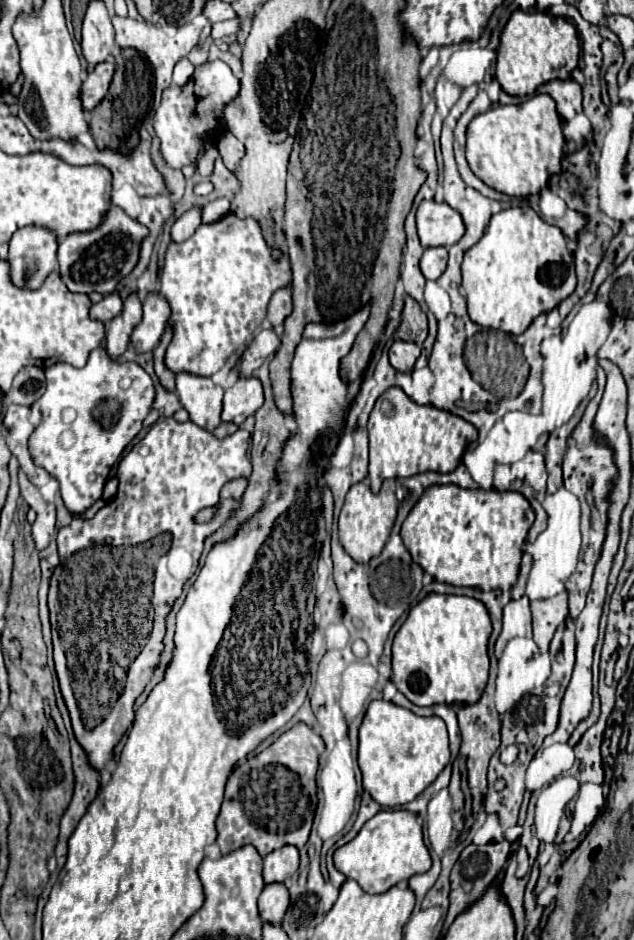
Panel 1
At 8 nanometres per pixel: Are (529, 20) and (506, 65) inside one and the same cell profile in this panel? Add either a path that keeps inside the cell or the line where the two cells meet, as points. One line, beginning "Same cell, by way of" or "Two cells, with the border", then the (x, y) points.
Same cell, by way of (516, 21), (503, 63)

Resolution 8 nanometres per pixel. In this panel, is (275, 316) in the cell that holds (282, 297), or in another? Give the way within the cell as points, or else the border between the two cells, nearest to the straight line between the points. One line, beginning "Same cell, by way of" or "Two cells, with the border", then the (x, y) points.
Same cell, by way of (275, 306)

